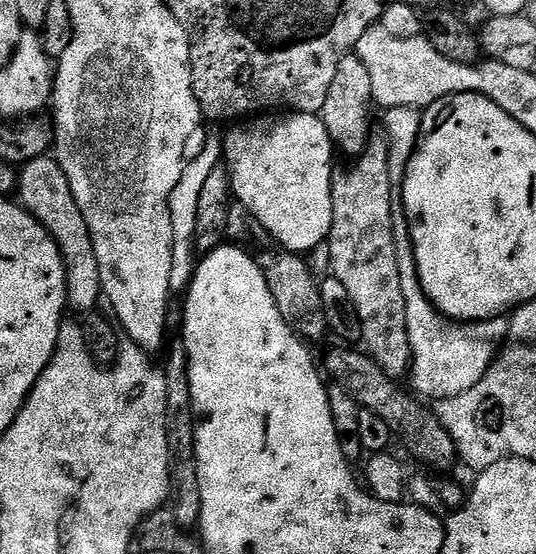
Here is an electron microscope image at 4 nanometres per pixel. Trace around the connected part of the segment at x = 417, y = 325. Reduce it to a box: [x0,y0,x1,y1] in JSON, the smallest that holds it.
[398,243,510,402]

